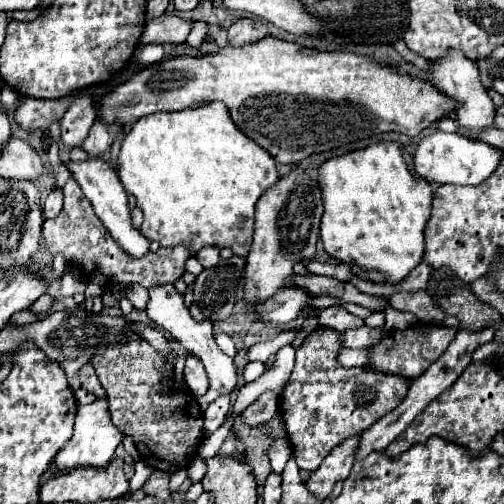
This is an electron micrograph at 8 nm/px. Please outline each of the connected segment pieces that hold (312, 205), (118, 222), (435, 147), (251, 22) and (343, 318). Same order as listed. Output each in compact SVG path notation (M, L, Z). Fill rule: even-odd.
M293 168L287 176L279 178L279 184L263 192L263 198L259 198L255 210L255 234L245 266L245 296L249 308L261 300L265 302L279 288L287 288L293 274L293 264L315 256L321 218L321 188L303 168Z
M87 158L87 160L79 160L79 162L65 160L65 166L73 174L75 182L81 186L85 198L91 202L91 206L93 206L95 214L99 216L99 220L103 222L103 226L119 242L119 246L123 246L123 250L127 250L135 258L145 256L149 252L149 240L139 230L135 230L131 224L129 206L127 206L127 192L123 190L119 176L117 176L115 168L111 166L111 162L107 162L105 158Z
M441 130L425 136L413 154L415 172L427 182L437 182L437 184L477 186L495 172L499 162L501 162L501 150L479 140L469 140L461 134L445 134Z
M243 18L227 30L227 36L231 46L243 46L267 38L269 28L261 18Z
M332 306L317 310L317 319L320 326L327 326L337 331L357 329L364 325L364 321L347 312L343 307Z

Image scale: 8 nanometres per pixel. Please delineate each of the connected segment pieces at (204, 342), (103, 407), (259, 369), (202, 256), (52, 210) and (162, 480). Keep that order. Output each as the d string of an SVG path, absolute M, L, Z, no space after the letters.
M165 284L165 286L155 286L149 290L149 302L147 302L147 308L145 308L149 320L153 320L155 324L159 324L159 328L167 330L175 340L179 340L189 354L197 356L205 370L207 370L207 376L209 376L209 390L203 398L197 398L201 410L207 408L209 402L215 400L215 396L221 396L221 394L231 394L237 386L237 366L233 362L231 356L227 356L225 352L219 350L219 346L215 344L215 338L213 338L213 322L209 320L203 320L203 322L195 322L183 302L183 296L175 290L173 284Z
M97 398L93 404L77 408L73 436L67 442L67 446L59 450L55 458L55 466L57 470L73 470L79 466L107 466L115 454L115 448L121 444L121 440L123 440L123 434L111 422L107 398Z
M249 362L249 364L245 366L245 370L243 370L243 378L245 378L245 382L253 382L253 380L257 380L263 372L265 372L265 364L263 364L263 362Z
M205 246L197 252L197 260L203 264L203 268L211 268L219 262L219 248L217 246Z
M55 188L47 198L45 198L45 204L43 204L43 214L45 218L55 218L59 216L63 208L63 192L59 188Z
M153 470L153 474L149 476L149 480L145 482L143 490L149 494L149 496L155 496L155 498L167 498L171 494L169 490L169 472L161 472L161 470Z

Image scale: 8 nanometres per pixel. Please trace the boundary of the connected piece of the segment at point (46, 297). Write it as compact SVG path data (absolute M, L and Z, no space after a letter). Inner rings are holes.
M44 294L40 296L29 308L29 310L33 310L36 314L44 314L48 312L54 303L55 298L49 294Z

